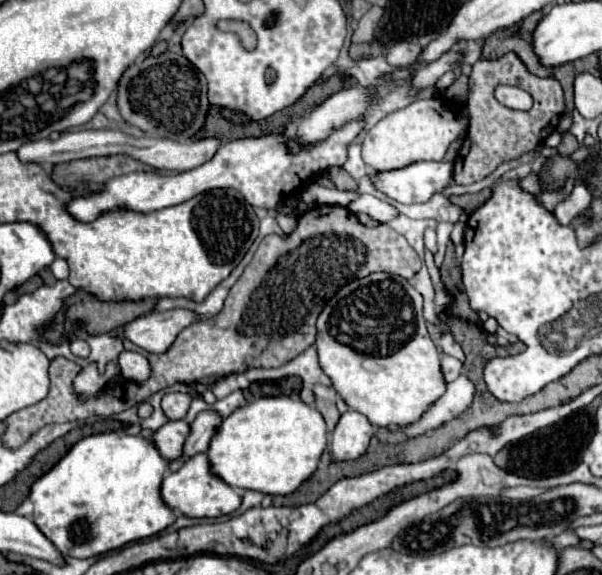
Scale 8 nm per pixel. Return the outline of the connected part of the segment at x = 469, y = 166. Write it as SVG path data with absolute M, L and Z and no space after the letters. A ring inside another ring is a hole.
M506 53L500 59L478 59L470 73L470 93L468 93L468 109L470 109L470 127L458 159L454 161L454 181L458 185L470 185L484 177L488 177L498 165L518 159L524 153L534 151L552 131L556 131L562 119L562 87L556 79L540 79L532 75L516 55ZM496 85L516 85L526 89L534 105L530 111L514 111L500 105L494 99Z

